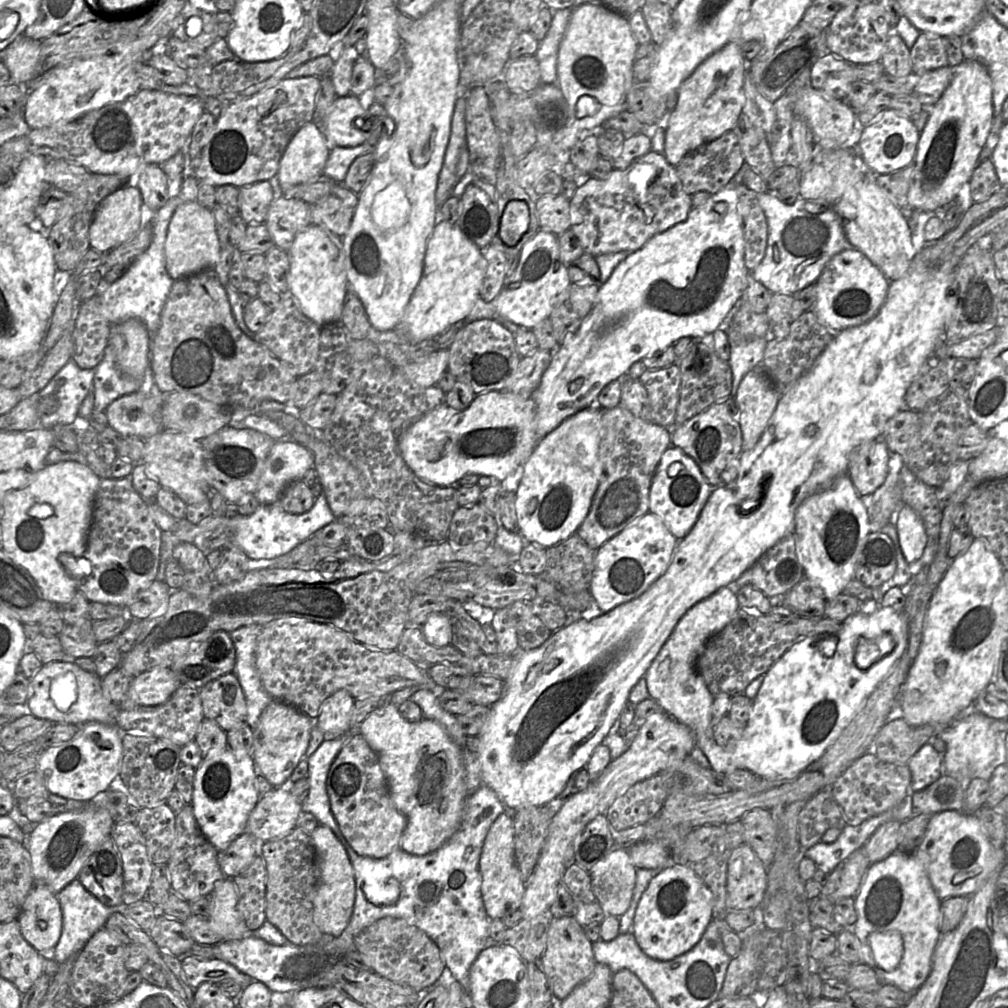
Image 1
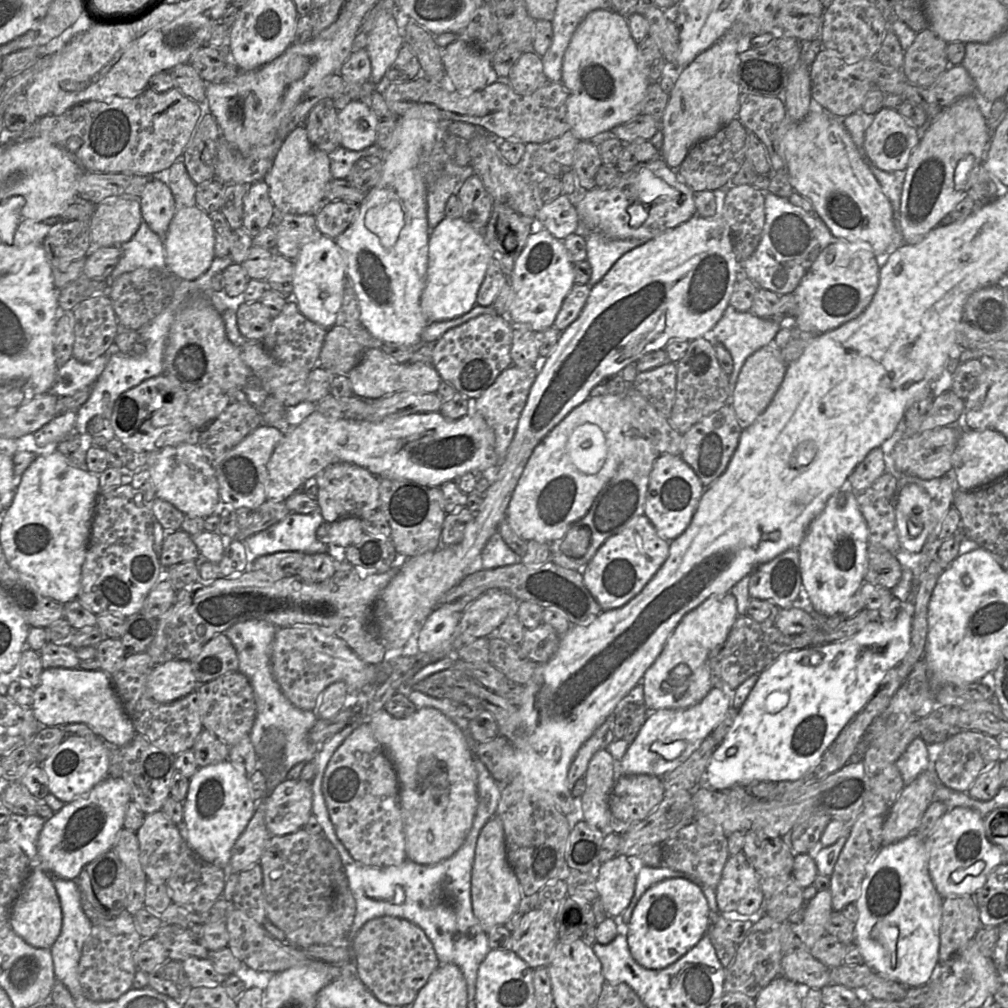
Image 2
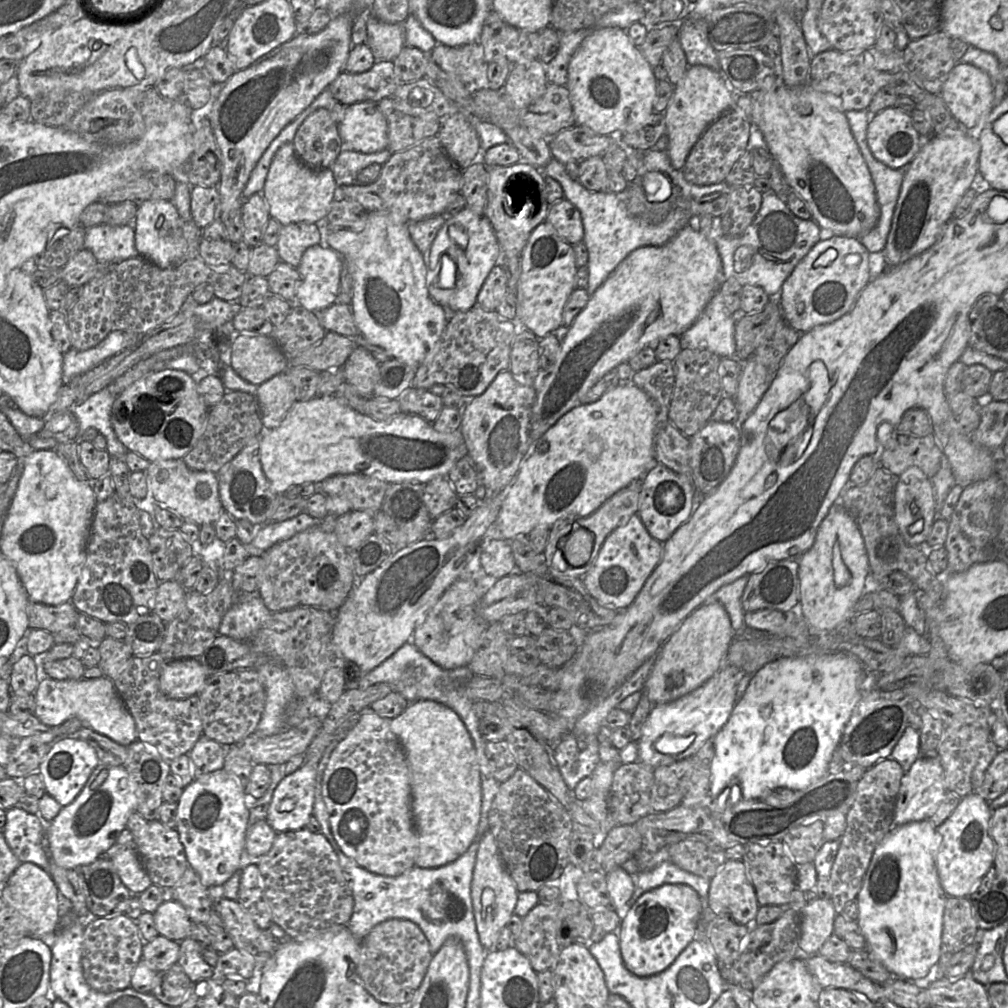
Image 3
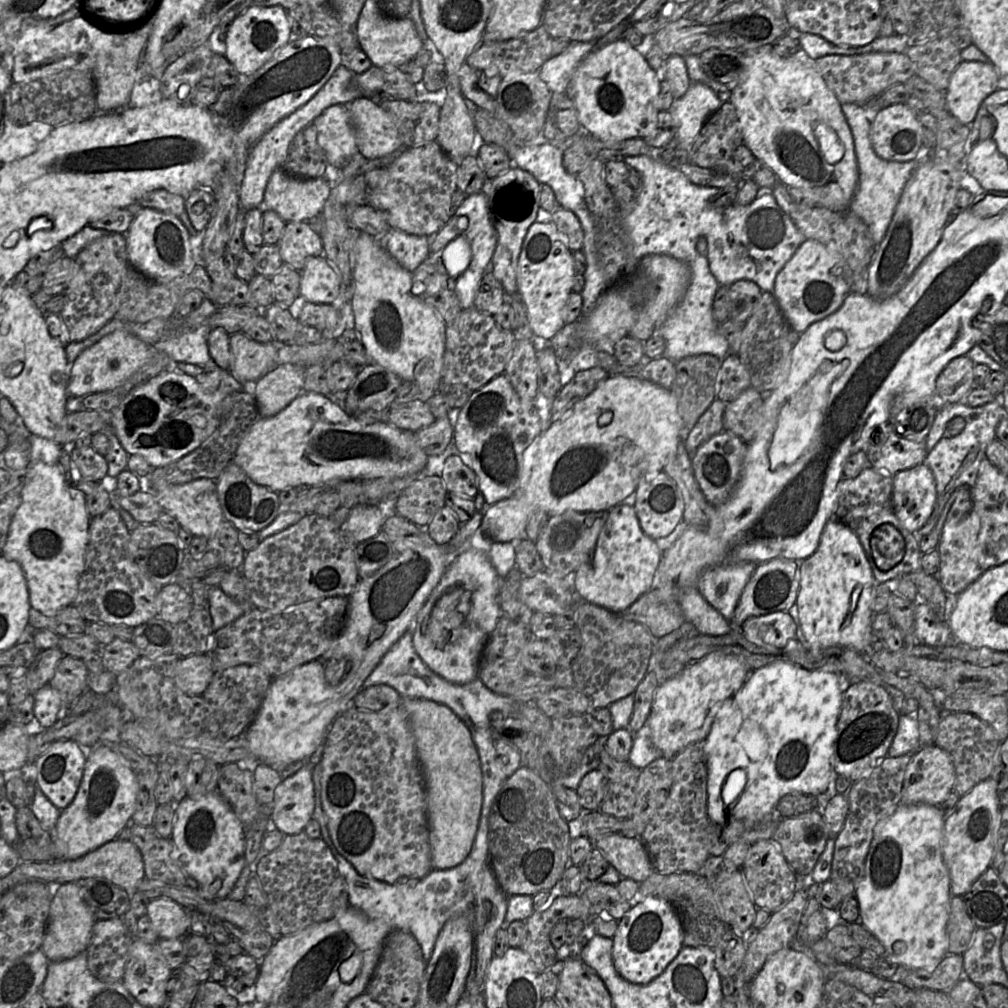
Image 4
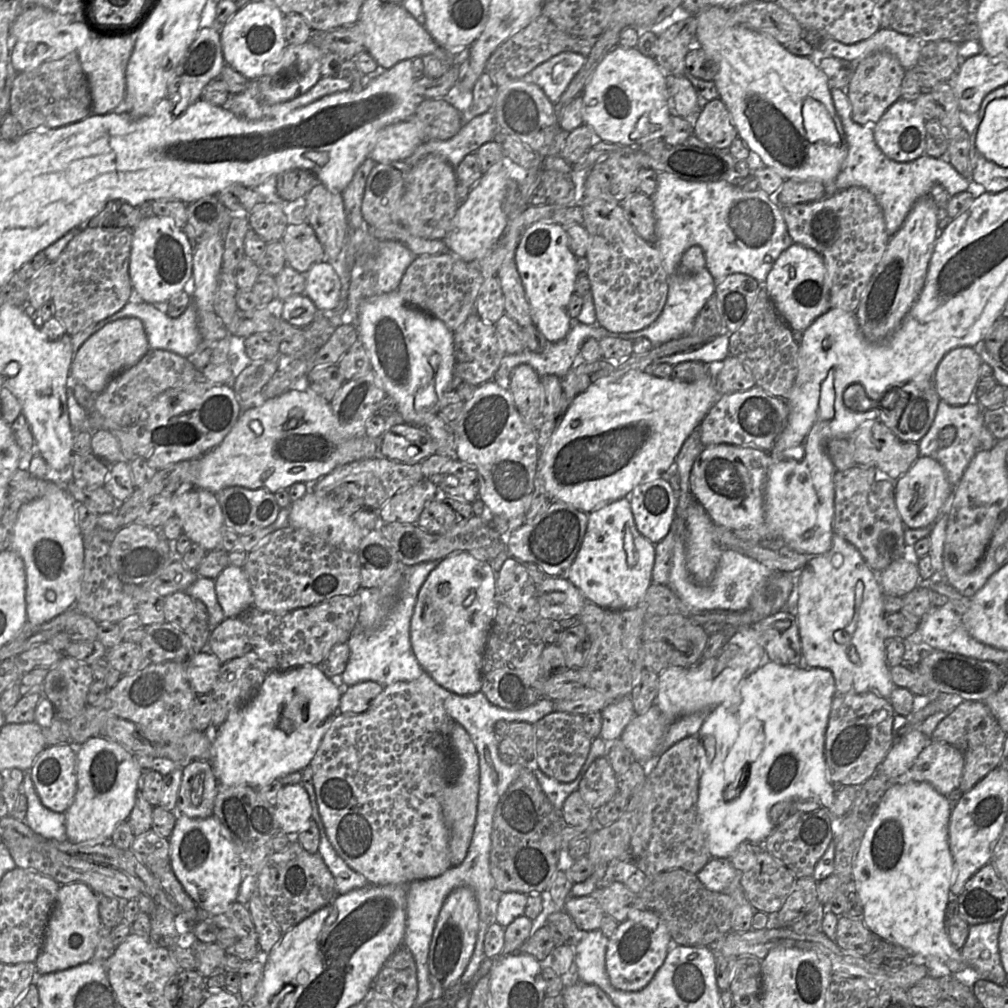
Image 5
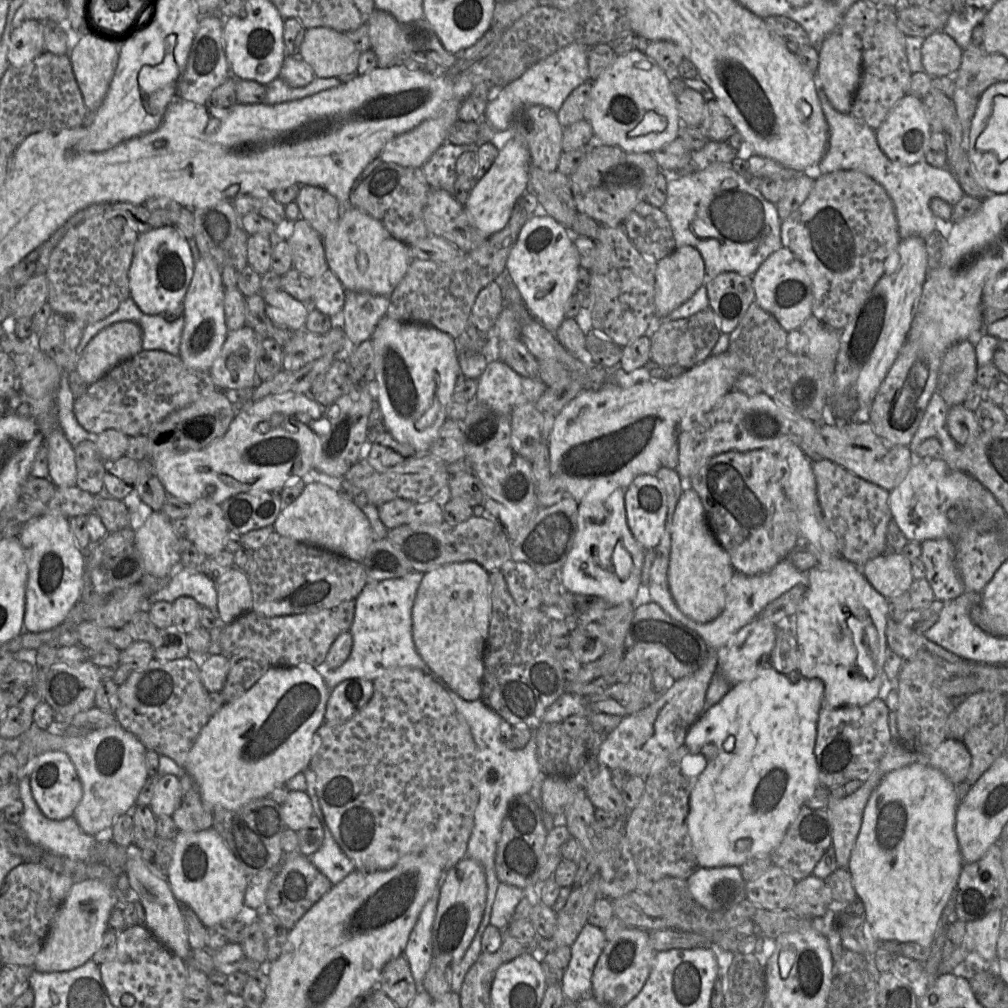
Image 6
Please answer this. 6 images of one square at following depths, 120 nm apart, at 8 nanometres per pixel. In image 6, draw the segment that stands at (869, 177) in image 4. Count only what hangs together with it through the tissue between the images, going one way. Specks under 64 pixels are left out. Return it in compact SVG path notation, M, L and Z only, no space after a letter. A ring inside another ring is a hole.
M815 75L815 86L829 127L829 138L823 158L815 168L807 169L803 173L814 179L838 170L854 170L866 174L879 183L890 196L901 240L912 236L926 239L936 229L935 215L930 208L930 201L933 198L940 198L955 206L965 195L953 172L948 168L935 168L925 160L913 165L891 161L879 147L875 130L858 122L850 113L840 113L833 108L817 75Z

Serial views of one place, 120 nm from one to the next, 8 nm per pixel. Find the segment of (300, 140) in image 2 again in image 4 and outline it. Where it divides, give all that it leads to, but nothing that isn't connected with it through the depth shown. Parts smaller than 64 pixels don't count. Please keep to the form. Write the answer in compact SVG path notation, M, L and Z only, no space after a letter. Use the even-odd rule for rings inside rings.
M279 168L269 178L263 206L275 211L286 223L306 221L321 215L332 186L327 177L300 179Z

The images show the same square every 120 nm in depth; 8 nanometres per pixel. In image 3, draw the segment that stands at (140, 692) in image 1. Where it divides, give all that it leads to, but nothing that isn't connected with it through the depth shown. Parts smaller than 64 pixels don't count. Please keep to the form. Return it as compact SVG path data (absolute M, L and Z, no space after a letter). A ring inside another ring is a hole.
M196 658L168 660L160 676L160 689L169 698L199 695L208 676Z

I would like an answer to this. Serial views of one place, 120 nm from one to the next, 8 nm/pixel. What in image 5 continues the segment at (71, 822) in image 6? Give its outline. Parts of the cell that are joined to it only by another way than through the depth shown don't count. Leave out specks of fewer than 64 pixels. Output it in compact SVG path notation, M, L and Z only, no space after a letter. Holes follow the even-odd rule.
M28 770L23 771L21 793L27 798L25 823L31 830L46 839L66 841L66 814L51 811L41 803Z

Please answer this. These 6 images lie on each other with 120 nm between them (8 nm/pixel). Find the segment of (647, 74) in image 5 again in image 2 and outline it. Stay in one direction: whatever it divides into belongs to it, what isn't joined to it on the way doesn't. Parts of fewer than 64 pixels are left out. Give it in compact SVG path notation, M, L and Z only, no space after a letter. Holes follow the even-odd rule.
M611 9L591 11L578 25L563 57L561 83L567 93L567 121L570 131L580 141L591 140L641 114L650 82L643 73L638 44L631 35L628 19Z

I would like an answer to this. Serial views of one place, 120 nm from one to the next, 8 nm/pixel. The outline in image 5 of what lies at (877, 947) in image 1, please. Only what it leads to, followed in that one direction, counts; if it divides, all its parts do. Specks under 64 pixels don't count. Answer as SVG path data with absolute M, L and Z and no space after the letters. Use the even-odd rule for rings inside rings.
M927 782L894 784L882 797L853 861L853 890L863 906L863 922L876 936L907 949L911 955L934 956L956 973L971 968L950 941L945 912L954 875L948 827L952 807L946 796Z

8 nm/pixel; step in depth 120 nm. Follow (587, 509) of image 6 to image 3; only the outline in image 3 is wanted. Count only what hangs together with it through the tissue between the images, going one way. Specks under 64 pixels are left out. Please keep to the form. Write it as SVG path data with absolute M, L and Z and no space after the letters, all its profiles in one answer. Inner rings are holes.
M634 514L607 536L593 567L582 577L583 584L601 605L625 610L659 564L662 552L663 544L649 534L641 518Z

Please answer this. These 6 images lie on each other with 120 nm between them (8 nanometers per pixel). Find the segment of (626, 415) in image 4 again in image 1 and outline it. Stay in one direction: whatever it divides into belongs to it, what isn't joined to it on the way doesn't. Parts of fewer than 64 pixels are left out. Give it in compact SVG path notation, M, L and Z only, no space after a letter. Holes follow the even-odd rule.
M592 406L568 417L539 440L533 453L523 465L523 475L515 492L518 532L526 543L550 548L577 532L590 510L593 496L603 474L604 464L600 447L602 439L602 408ZM532 499L536 500L536 508L533 513L528 514L527 504Z

